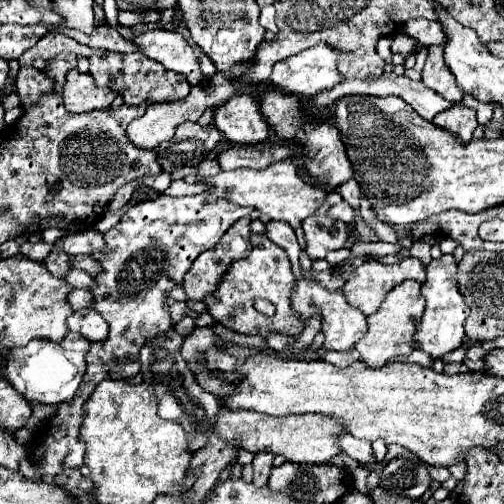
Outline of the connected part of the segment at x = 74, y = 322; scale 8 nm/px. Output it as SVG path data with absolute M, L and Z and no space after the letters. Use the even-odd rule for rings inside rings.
M80 309L72 313L72 317L68 317L68 329L74 333L80 333L90 343L104 341L104 337L108 337L106 321L92 309Z

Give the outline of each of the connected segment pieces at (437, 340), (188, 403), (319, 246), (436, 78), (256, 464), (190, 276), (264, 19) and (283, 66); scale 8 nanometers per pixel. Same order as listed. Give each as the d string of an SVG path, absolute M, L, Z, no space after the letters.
M442 255L440 259L432 261L426 267L426 281L422 285L422 295L426 297L426 311L420 319L414 335L419 343L419 349L426 351L432 359L440 359L446 353L454 351L462 345L464 339L464 321L470 315L470 309L466 307L462 295L458 293L458 283L454 279L456 275L456 261L452 255Z
M164 335L160 339L160 347L142 347L140 349L140 363L142 363L142 375L144 381L148 381L154 387L154 395L158 399L158 415L168 421L176 421L182 425L186 437L188 437L188 451L196 453L202 449L210 435L214 433L216 415L220 409L220 403L214 395L206 393L192 375L188 363L180 357L180 335Z
M326 213L312 215L302 221L304 237L306 237L306 255L312 261L324 259L328 251L340 249L346 243L346 225L342 221L334 221Z
M432 45L428 47L428 57L426 65L422 69L422 83L442 95L446 101L460 103L464 93L456 85L456 79L452 77L452 71L444 63L444 47L442 45Z
M258 453L252 461L252 467L254 467L254 485L256 487L264 487L268 483L268 477L270 477L270 469L272 469L272 461L274 461L274 455L272 453Z
M250 217L240 219L224 233L216 247L204 251L184 277L184 291L188 301L202 301L208 293L216 291L220 277L230 269L232 261L244 259L250 253Z
M272 5L262 7L262 13L260 13L260 25L262 25L264 29L272 31L272 33L276 33L276 31L278 31L276 21L274 21L274 7L272 7Z
M324 43L314 45L298 55L286 57L274 65L270 81L280 89L300 95L314 97L324 89L332 89L342 81L336 61L340 53Z

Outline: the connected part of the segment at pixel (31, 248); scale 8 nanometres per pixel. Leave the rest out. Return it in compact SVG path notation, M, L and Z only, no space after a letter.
M26 241L20 245L20 255L34 261L42 261L50 251L52 251L52 245L44 241Z

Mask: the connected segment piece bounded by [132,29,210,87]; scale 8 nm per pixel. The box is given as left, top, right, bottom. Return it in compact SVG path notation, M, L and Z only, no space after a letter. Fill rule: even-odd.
M152 29L152 31L138 35L132 43L136 43L146 57L160 61L166 69L184 73L188 77L190 85L202 87L210 79L200 71L192 45L180 33Z

